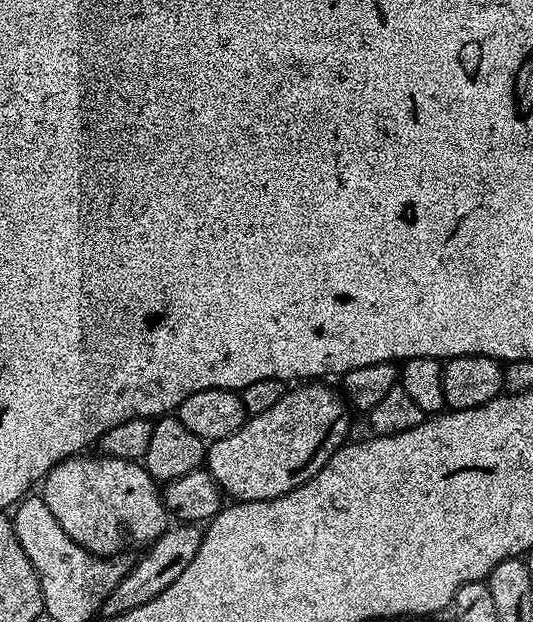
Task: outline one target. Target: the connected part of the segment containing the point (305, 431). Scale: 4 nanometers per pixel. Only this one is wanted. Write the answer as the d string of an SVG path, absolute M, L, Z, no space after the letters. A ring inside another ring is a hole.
M303 382L292 390L284 391L281 402L265 414L250 417L236 432L220 440L212 440L205 448L205 467L209 474L232 501L272 500L289 494L297 486L304 484L334 452L343 447L348 439L347 431L351 428L352 409L338 391L330 388L327 382Z

